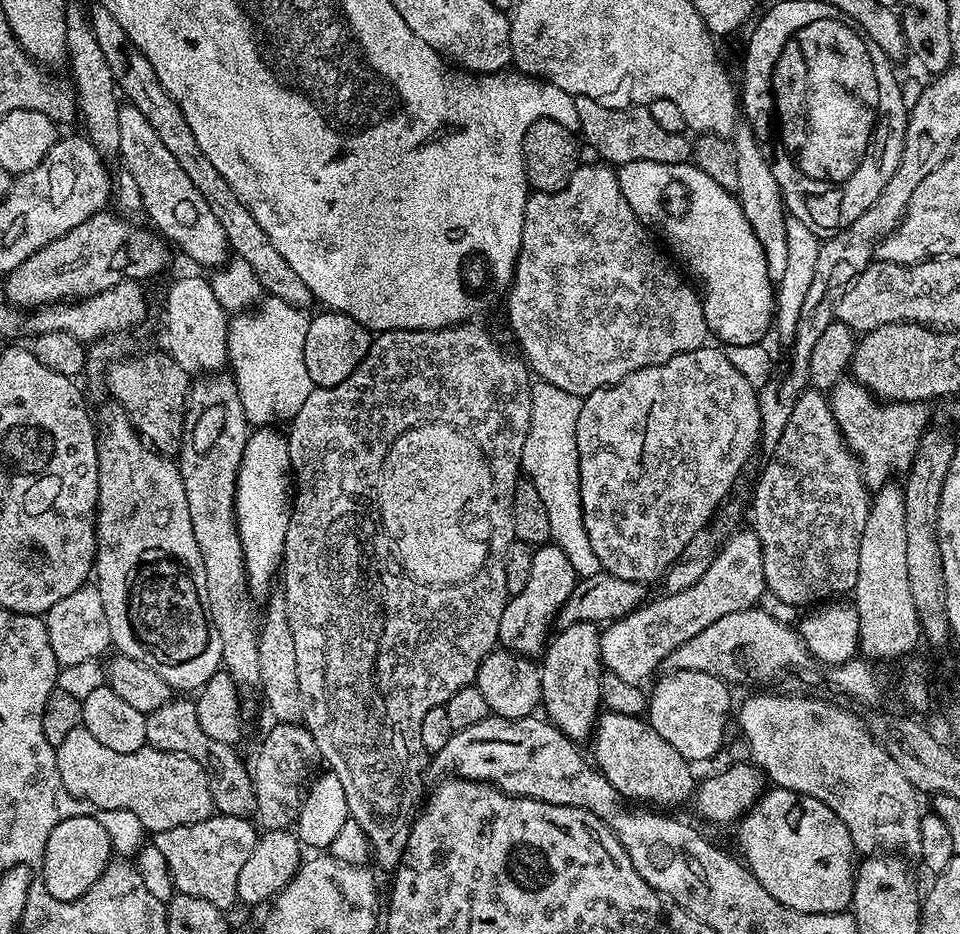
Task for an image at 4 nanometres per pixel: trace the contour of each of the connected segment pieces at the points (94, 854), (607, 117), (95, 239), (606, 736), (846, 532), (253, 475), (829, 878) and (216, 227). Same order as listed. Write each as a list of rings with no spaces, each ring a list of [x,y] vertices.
[[[89,816],[68,818],[54,826],[43,854],[40,879],[45,890],[59,900],[77,900],[98,880],[113,855],[109,834],[97,819]]]
[[[578,96],[574,119],[580,123],[579,131],[582,136],[584,131],[589,146],[601,156],[597,157],[612,166],[638,160],[683,164],[692,155],[692,140],[684,132],[662,130],[662,126],[654,122],[654,118],[644,106],[607,108],[594,102],[594,98]]]
[[[105,210],[86,218],[86,222],[82,222],[82,226],[74,226],[74,230],[62,234],[62,238],[54,238],[54,242],[50,242],[34,254],[30,254],[30,258],[26,258],[26,262],[22,262],[22,266],[18,266],[3,277],[5,296],[3,299],[17,309],[33,310],[46,304],[72,302],[77,298],[96,295],[100,291],[114,287],[121,278],[144,282],[147,276],[154,276],[162,271],[168,264],[169,245],[151,227],[143,228],[140,224],[131,224],[128,221],[131,219],[120,214],[111,216],[110,212]]]
[[[601,711],[591,744],[596,755],[595,767],[621,797],[629,801],[653,800],[656,804],[684,804],[693,799],[698,783],[697,777],[692,777],[693,765],[678,754],[678,750],[674,750],[674,746],[670,746],[647,719]]]
[[[806,390],[796,400],[794,414],[778,438],[778,446],[767,457],[756,493],[752,496],[752,524],[762,542],[762,566],[767,591],[782,602],[797,606],[815,606],[843,597],[856,587],[858,550],[862,526],[870,503],[870,489],[860,473],[860,462],[848,449],[848,443],[836,425],[829,397],[820,390]]]
[[[260,426],[249,435],[236,479],[236,531],[240,533],[244,551],[246,584],[253,597],[261,598],[269,595],[268,587],[275,576],[277,579],[294,499],[288,437],[283,431],[275,432],[274,429],[272,426]]]
[[[772,786],[756,801],[756,805],[747,814],[740,817],[738,827],[740,829],[736,832],[736,840],[740,843],[741,850],[744,851],[744,856],[742,855],[743,863],[754,874],[754,878],[758,882],[762,882],[762,886],[766,886],[770,895],[778,898],[778,902],[782,902],[782,906],[790,906],[799,912],[843,912],[851,905],[852,891],[856,882],[858,853],[854,842],[850,838],[850,830],[846,830],[846,826],[842,826],[842,818],[838,818],[838,814],[834,814],[834,810],[830,810],[830,806],[818,802],[818,798],[810,798],[801,792]]]
[[[124,102],[118,110],[118,142],[120,150],[119,159],[124,159],[123,167],[134,178],[138,185],[138,194],[142,198],[143,215],[148,215],[151,227],[169,245],[181,248],[196,264],[206,264],[209,268],[220,266],[229,259],[230,249],[228,239],[222,230],[218,218],[214,218],[206,198],[194,190],[194,182],[178,166],[174,154],[166,150],[154,126],[142,118],[142,110],[138,110],[133,104]]]

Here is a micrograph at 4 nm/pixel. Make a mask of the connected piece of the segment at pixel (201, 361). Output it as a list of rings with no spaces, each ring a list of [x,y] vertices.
[[[184,276],[176,280],[168,288],[164,296],[164,344],[163,351],[182,366],[182,370],[189,374],[208,374],[213,370],[220,370],[228,364],[228,321],[229,313],[220,305],[218,298],[214,298],[214,290],[207,279],[200,276]]]

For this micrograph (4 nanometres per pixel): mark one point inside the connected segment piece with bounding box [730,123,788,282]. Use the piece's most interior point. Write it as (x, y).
(761, 201)

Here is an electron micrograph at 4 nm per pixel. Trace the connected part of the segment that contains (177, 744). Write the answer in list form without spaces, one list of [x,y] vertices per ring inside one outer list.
[[[173,698],[166,701],[158,710],[147,713],[146,745],[160,752],[181,752],[198,762],[210,782],[213,809],[222,816],[251,817],[256,810],[256,785],[252,782],[249,765],[244,764],[237,749],[226,742],[217,742],[198,726],[195,703],[188,698]]]

